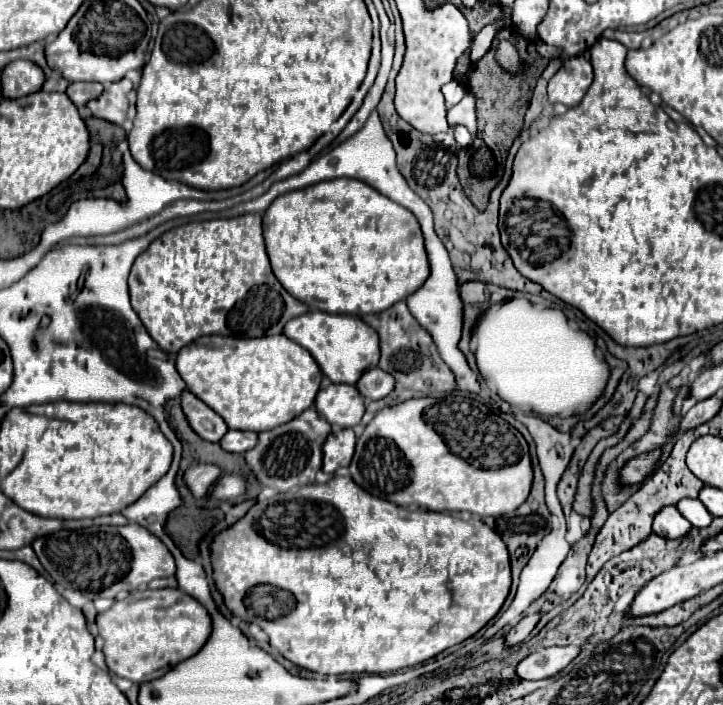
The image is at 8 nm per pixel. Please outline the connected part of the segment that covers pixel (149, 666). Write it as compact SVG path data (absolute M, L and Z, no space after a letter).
M179 588L133 592L97 616L99 634L105 640L103 654L109 670L135 684L151 682L167 674L177 662L195 656L211 636L209 610Z

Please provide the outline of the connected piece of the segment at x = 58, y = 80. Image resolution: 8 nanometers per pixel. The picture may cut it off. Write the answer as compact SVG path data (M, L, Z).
M55 76L55 78L46 79L45 86L43 86L42 90L46 92L65 92L67 86L69 86L69 82L65 78Z

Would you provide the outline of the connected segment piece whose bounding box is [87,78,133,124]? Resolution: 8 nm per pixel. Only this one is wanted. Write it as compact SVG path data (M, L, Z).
M123 78L121 82L113 82L109 88L105 88L105 94L101 98L93 100L87 104L87 108L93 112L93 116L113 122L113 124L123 124L127 120L127 110L129 110L129 100L127 94L131 92L133 84L129 78Z

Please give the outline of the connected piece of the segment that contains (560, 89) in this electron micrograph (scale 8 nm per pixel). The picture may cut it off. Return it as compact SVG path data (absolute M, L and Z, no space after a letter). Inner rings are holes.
M583 56L567 58L561 70L549 80L547 94L551 104L565 104L565 106L577 106L585 92L589 90L593 82L593 68L591 62Z

